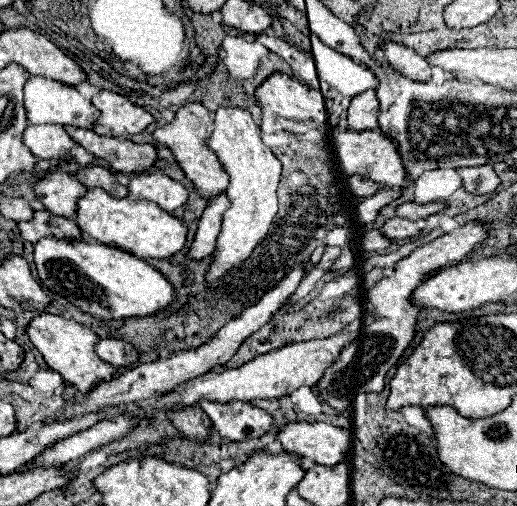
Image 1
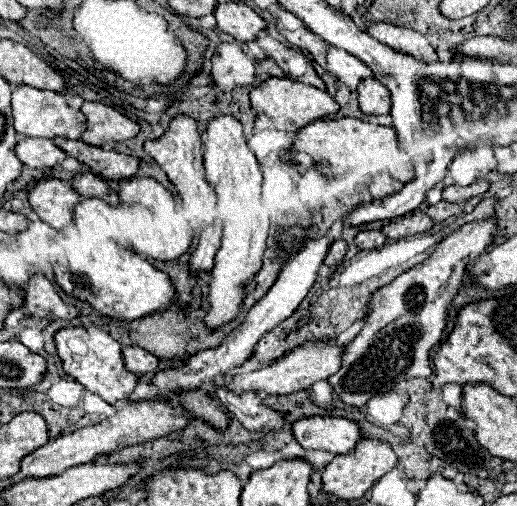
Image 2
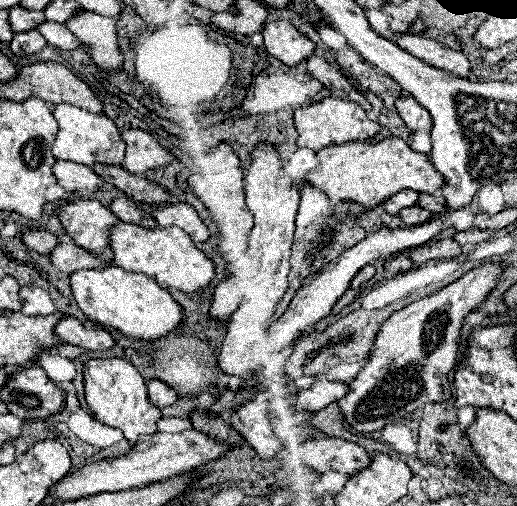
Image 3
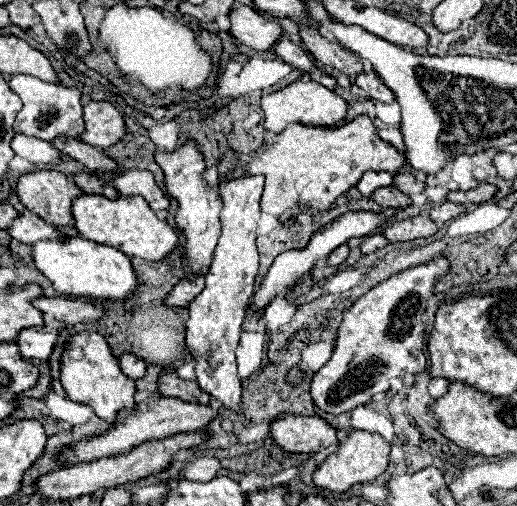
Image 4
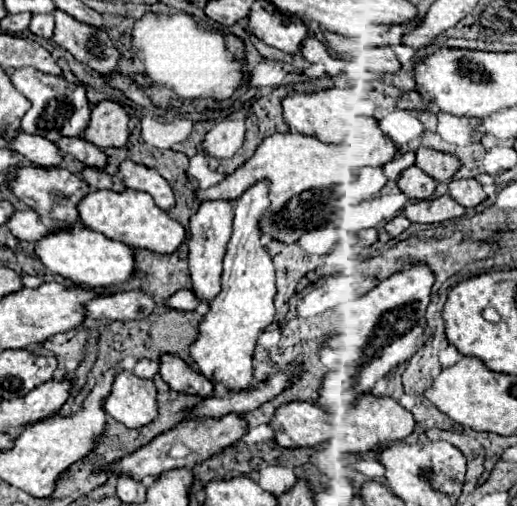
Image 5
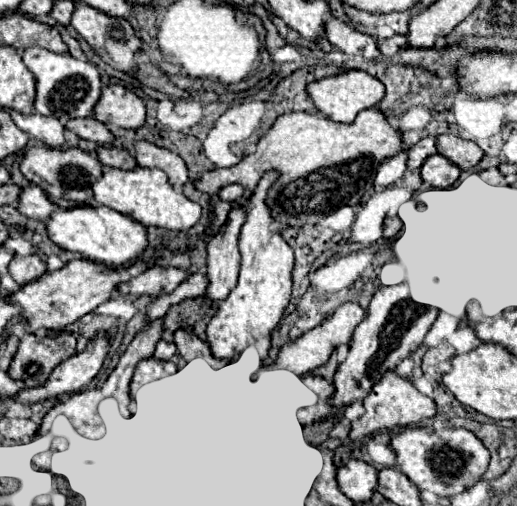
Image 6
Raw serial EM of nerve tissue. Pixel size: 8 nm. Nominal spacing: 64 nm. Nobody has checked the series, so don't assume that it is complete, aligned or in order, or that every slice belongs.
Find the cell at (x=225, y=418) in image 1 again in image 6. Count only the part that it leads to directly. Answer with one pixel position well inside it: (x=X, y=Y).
(x=242, y=329)

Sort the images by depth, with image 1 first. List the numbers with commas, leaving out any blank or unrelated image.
1, 2, 3, 4, 5, 6

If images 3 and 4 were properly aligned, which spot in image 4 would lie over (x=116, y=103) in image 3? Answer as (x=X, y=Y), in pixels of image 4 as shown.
(x=78, y=75)

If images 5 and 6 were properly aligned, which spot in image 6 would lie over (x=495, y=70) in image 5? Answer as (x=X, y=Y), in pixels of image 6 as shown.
(x=511, y=57)

